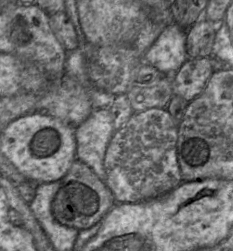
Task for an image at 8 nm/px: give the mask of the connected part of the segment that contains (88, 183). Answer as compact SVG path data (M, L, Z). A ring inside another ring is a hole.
M76 159L66 175L59 180L60 187L51 205L55 220L78 231L89 229L102 221L106 213L116 204L112 192L102 182L92 169Z

